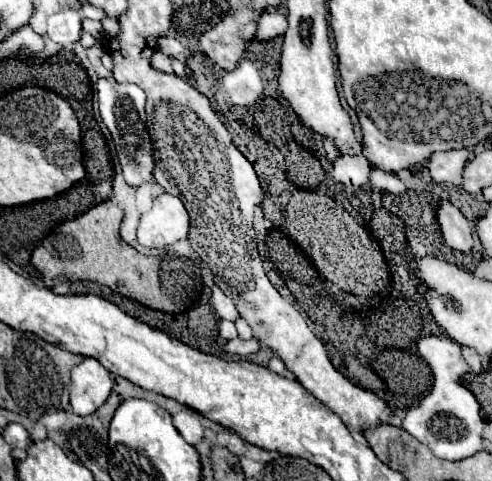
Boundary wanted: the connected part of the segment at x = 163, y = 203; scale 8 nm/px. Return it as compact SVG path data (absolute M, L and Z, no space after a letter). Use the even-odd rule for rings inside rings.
M163 192L153 200L153 208L141 218L137 240L145 248L161 248L183 240L189 232L189 216L183 202Z

